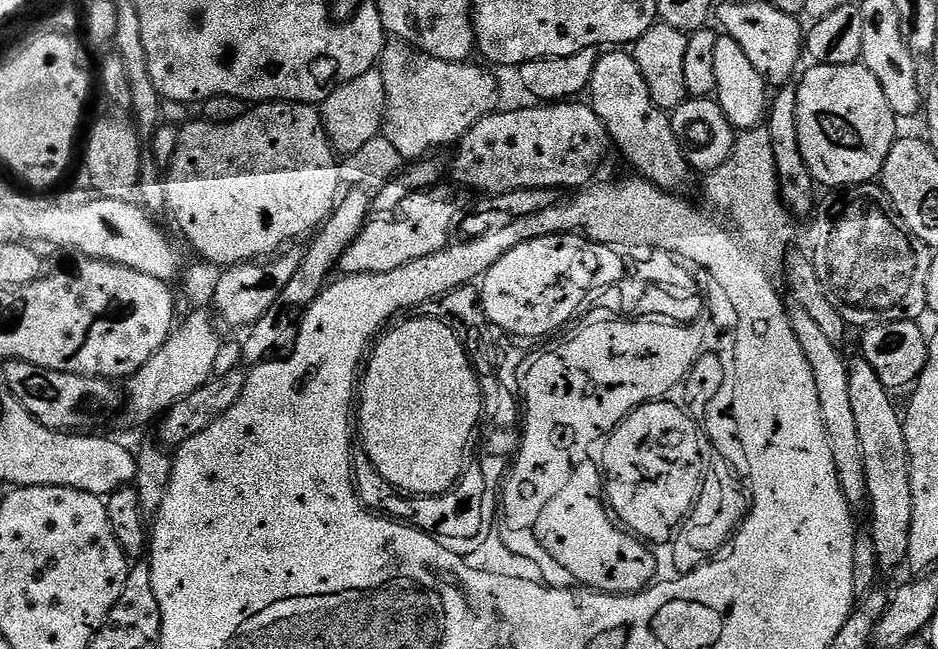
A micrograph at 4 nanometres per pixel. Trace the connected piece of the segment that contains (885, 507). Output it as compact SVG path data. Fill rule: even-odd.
M856 354L848 360L850 403L862 445L864 477L868 487L867 507L872 508L870 531L881 569L896 568L908 558L910 522L914 518L914 494L910 482L910 458L906 450L906 434L901 409L892 401L893 393L874 374L874 366Z

